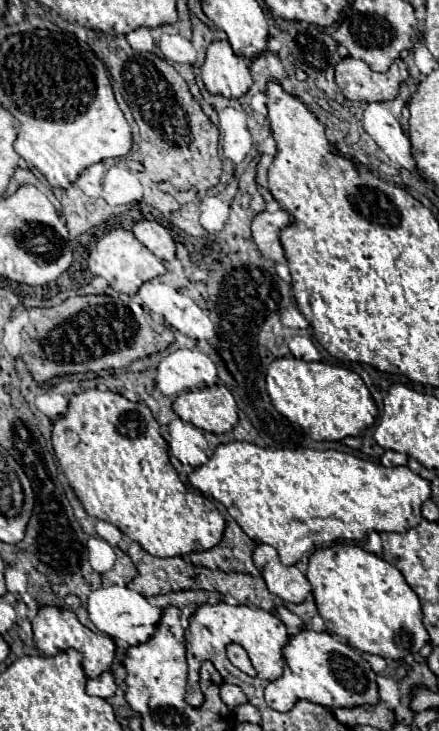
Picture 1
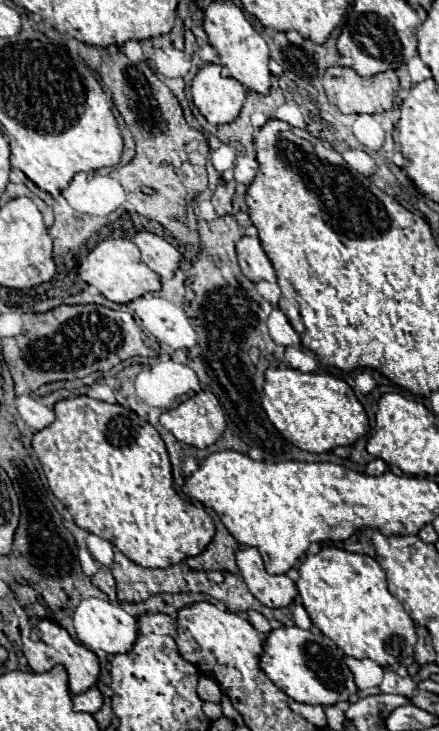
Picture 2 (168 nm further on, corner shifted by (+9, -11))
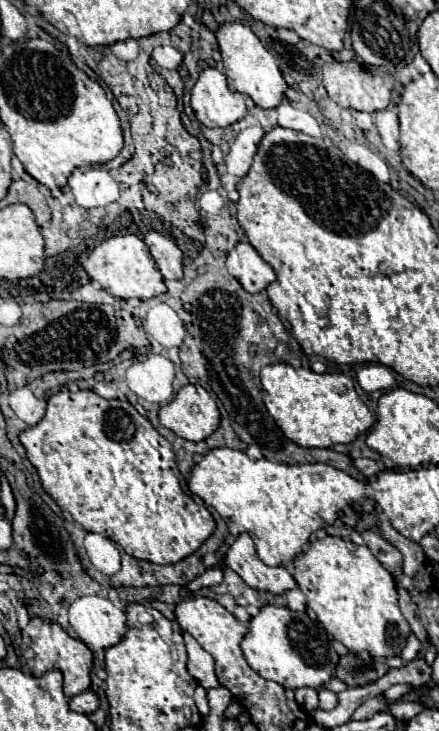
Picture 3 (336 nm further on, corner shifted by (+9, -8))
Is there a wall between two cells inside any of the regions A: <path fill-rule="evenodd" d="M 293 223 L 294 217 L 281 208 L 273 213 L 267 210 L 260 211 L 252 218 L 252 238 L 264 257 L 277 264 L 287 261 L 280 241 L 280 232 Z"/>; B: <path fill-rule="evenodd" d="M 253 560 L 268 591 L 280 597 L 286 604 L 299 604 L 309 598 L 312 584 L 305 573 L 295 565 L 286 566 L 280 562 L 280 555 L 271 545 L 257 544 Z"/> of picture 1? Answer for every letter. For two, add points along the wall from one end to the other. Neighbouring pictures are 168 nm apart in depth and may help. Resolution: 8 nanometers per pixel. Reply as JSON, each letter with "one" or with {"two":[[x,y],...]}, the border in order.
{"A":"one","B":"one"}

